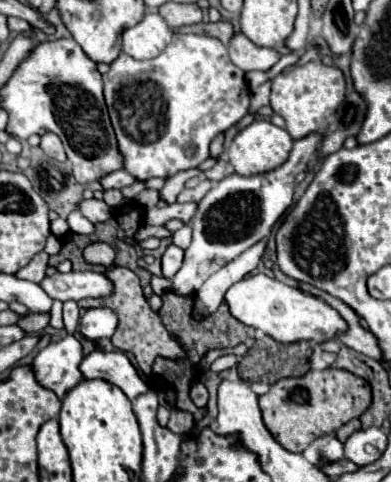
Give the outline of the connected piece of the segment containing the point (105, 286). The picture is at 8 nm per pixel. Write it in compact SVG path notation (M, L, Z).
M69 271L69 273L53 273L41 281L41 287L51 299L59 301L81 301L85 297L107 297L115 289L111 279L105 273L97 271Z

